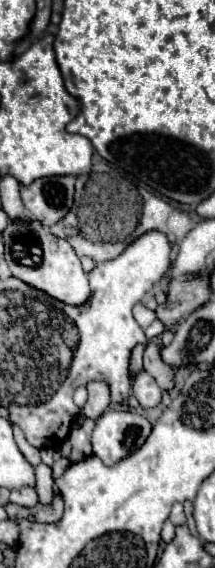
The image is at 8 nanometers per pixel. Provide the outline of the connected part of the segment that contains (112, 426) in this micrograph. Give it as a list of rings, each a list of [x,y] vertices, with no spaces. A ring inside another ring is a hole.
[[[110,409],[96,421],[92,433],[92,451],[102,459],[104,465],[116,465],[144,445],[150,429],[152,425],[146,417],[134,411]]]

